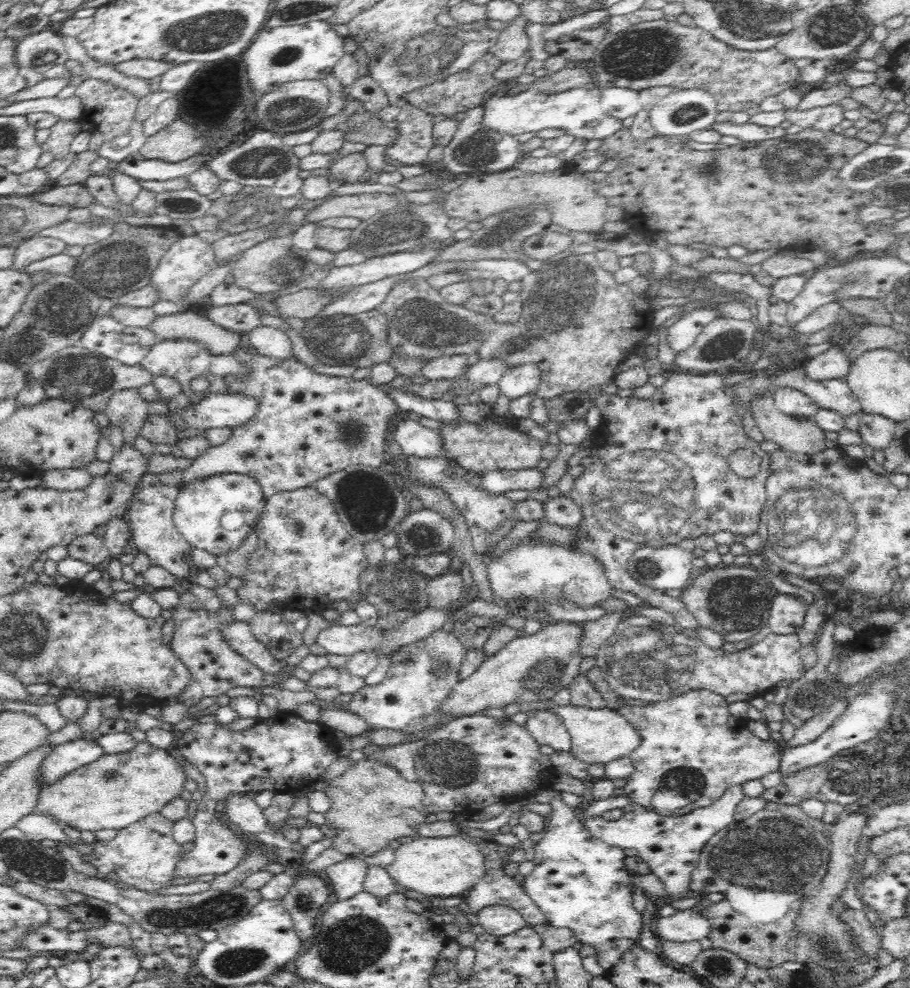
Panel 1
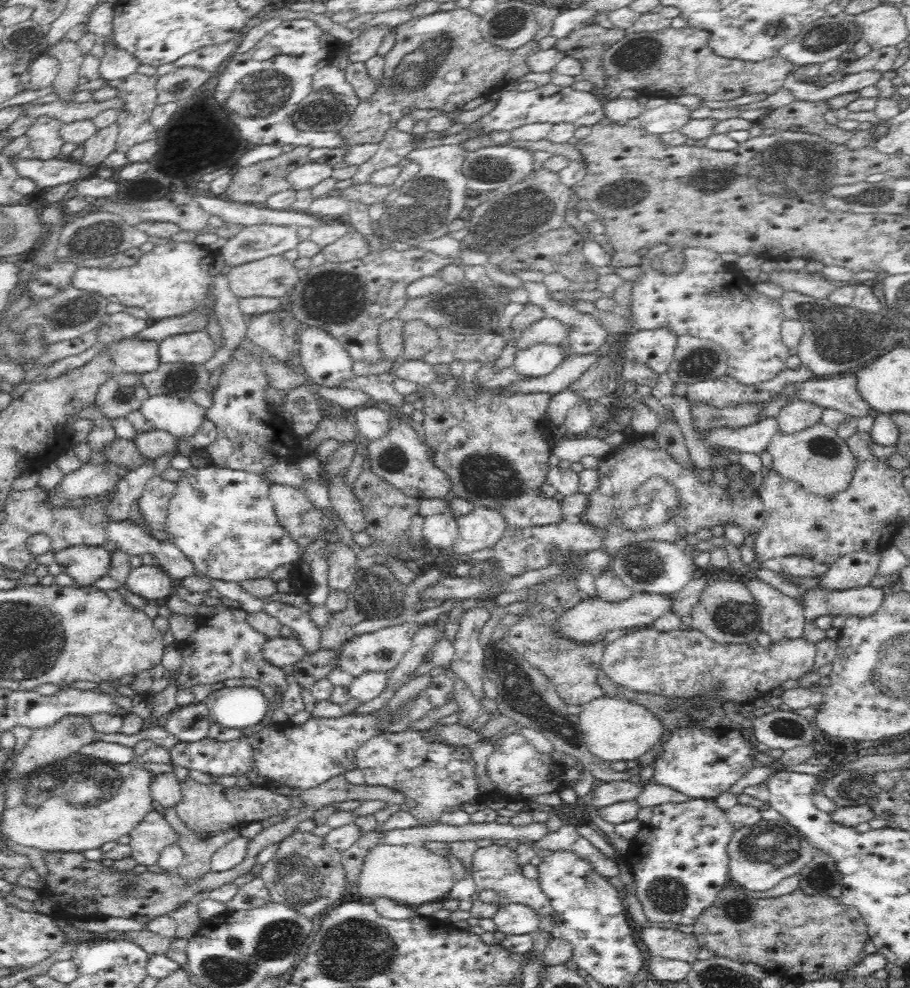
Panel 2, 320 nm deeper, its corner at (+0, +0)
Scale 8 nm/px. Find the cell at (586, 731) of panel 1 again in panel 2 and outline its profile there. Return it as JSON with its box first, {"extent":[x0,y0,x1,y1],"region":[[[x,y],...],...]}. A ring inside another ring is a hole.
{"extent":[577,697,665,763],"region":[[[616,697],[594,698],[581,706],[581,712],[577,715],[589,751],[609,763],[637,761],[637,758],[656,746],[665,729],[661,719],[645,706]]]}

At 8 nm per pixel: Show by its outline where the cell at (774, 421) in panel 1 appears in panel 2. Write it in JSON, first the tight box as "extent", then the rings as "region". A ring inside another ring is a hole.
{"extent":[767,422,857,497],"region":[[[821,422],[792,434],[779,430],[772,437],[767,451],[772,455],[773,469],[780,477],[794,481],[803,490],[818,497],[834,497],[846,492],[857,467],[857,458],[847,441]]]}

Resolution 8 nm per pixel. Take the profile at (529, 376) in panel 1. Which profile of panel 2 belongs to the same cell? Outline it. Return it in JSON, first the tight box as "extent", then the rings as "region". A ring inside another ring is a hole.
{"extent":[513,342,568,377],"region":[[[536,342],[536,344],[530,344],[517,350],[513,358],[513,367],[515,372],[522,376],[528,377],[543,377],[550,374],[565,358],[568,354],[563,352],[565,348],[561,347],[561,344],[550,344],[546,342]]]}

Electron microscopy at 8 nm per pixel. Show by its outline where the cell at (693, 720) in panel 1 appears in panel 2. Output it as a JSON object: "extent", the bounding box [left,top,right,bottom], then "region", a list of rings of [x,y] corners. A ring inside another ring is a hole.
{"extent":[651,725,757,800],"region":[[[698,725],[677,728],[667,739],[663,751],[655,758],[655,772],[651,782],[682,792],[690,799],[714,800],[720,794],[726,793],[740,776],[744,776],[750,768],[757,765],[753,758],[754,753],[753,740],[744,737],[740,727],[722,730],[702,729]]]}

